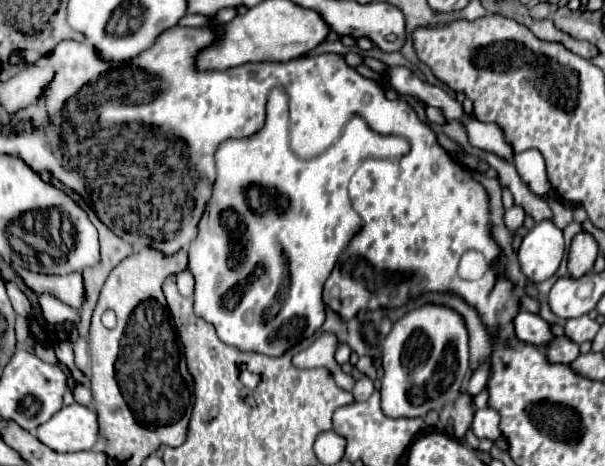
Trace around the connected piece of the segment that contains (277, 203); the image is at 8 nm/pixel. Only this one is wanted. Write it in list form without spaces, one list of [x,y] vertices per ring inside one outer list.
[[[273,88],[269,102],[267,102],[267,120],[263,130],[259,130],[257,134],[249,136],[249,138],[241,138],[241,140],[225,140],[219,150],[215,152],[215,162],[217,162],[217,180],[215,180],[215,188],[213,188],[213,196],[207,204],[205,216],[199,224],[199,236],[191,242],[189,246],[189,270],[195,276],[195,312],[211,322],[217,328],[217,336],[225,342],[231,344],[243,352],[259,352],[259,354],[267,354],[267,356],[281,356],[285,350],[293,348],[295,344],[299,344],[303,338],[313,336],[313,332],[323,324],[325,318],[325,306],[321,300],[321,290],[323,290],[323,282],[327,280],[331,268],[335,266],[335,260],[339,256],[339,252],[347,246],[347,242],[351,240],[351,236],[355,236],[361,228],[361,218],[357,216],[357,212],[351,208],[349,202],[349,194],[347,194],[347,184],[351,174],[357,170],[357,166],[361,164],[363,158],[367,156],[377,156],[377,158],[393,158],[393,156],[403,156],[409,150],[407,140],[397,138],[397,136],[383,136],[371,128],[367,128],[367,122],[361,116],[351,116],[339,136],[339,140],[325,150],[321,156],[311,158],[311,160],[301,160],[293,154],[291,146],[289,146],[289,106],[287,106],[287,92],[283,88]]]

